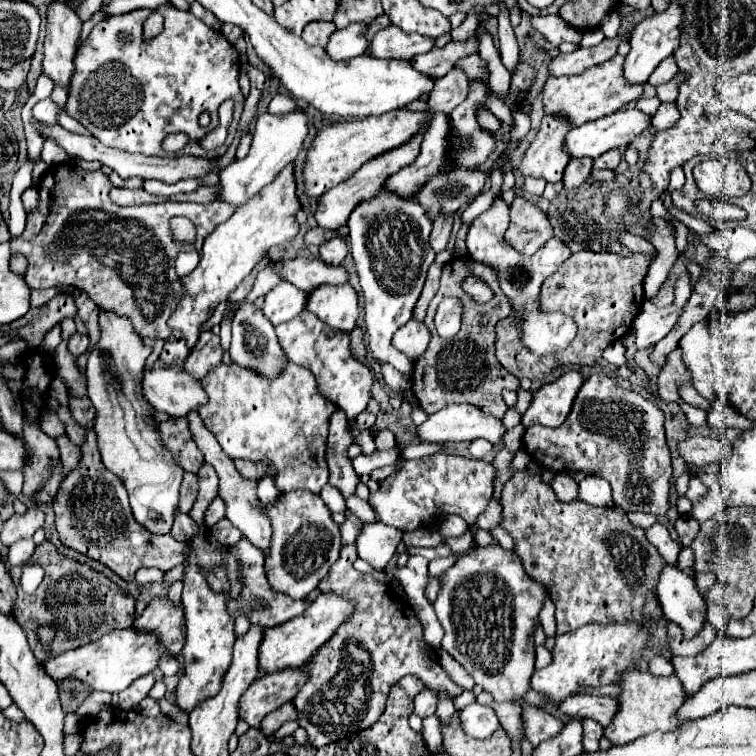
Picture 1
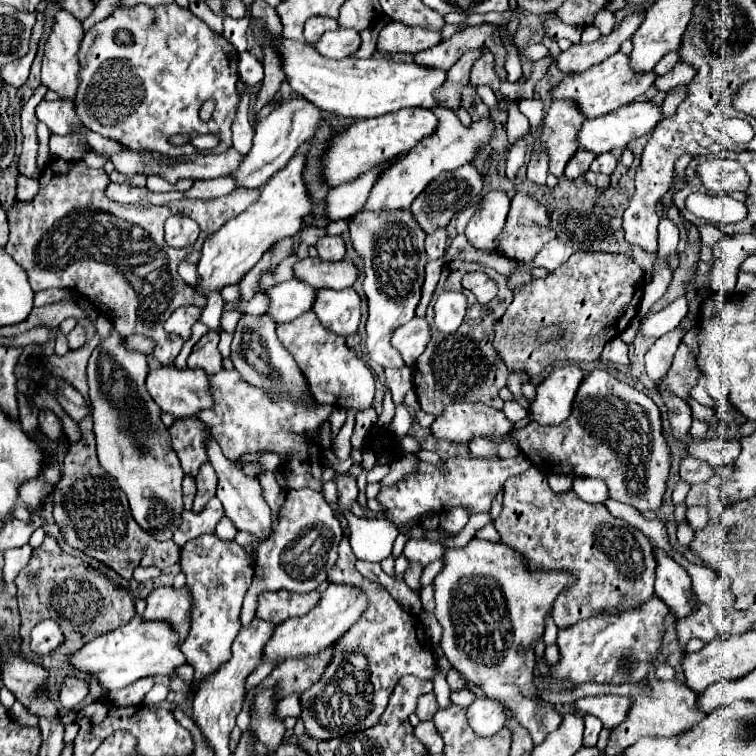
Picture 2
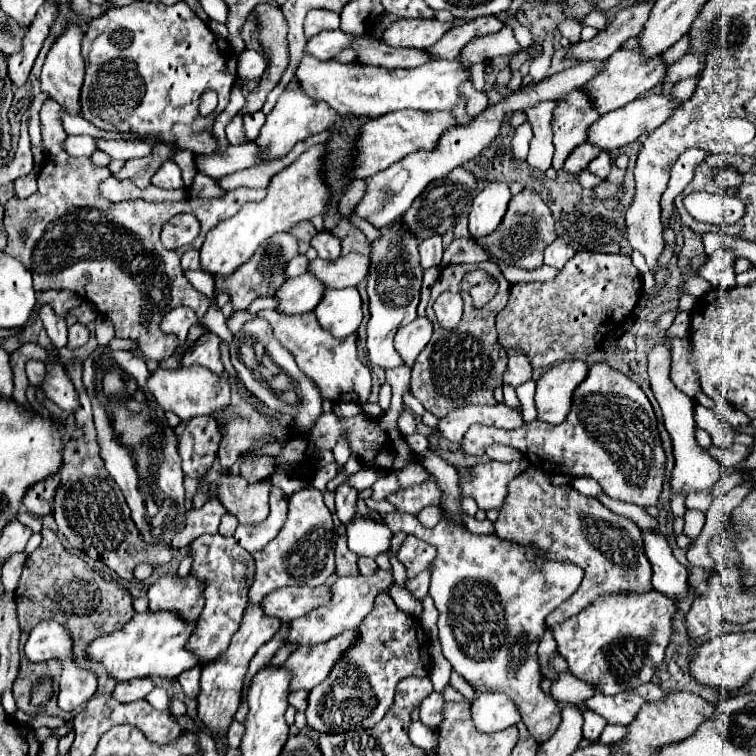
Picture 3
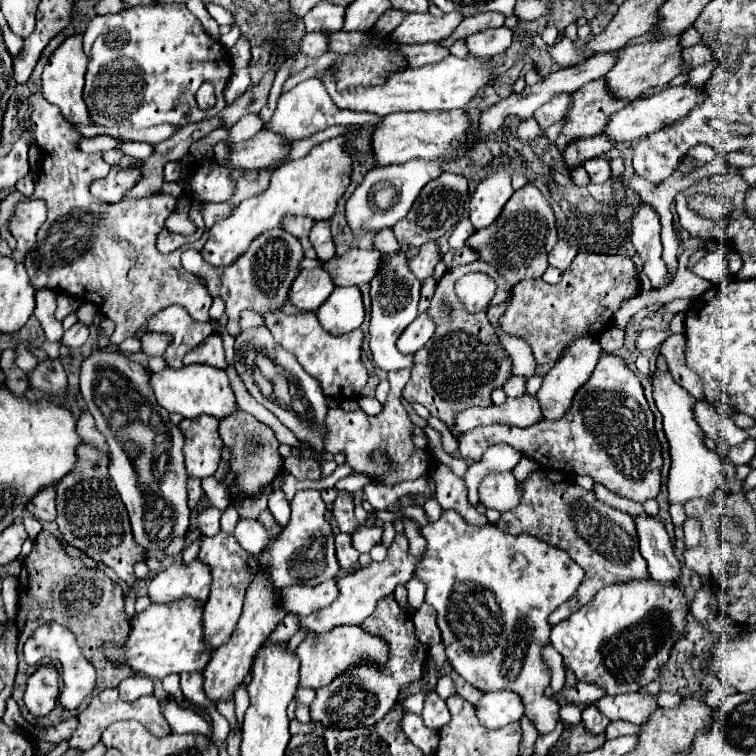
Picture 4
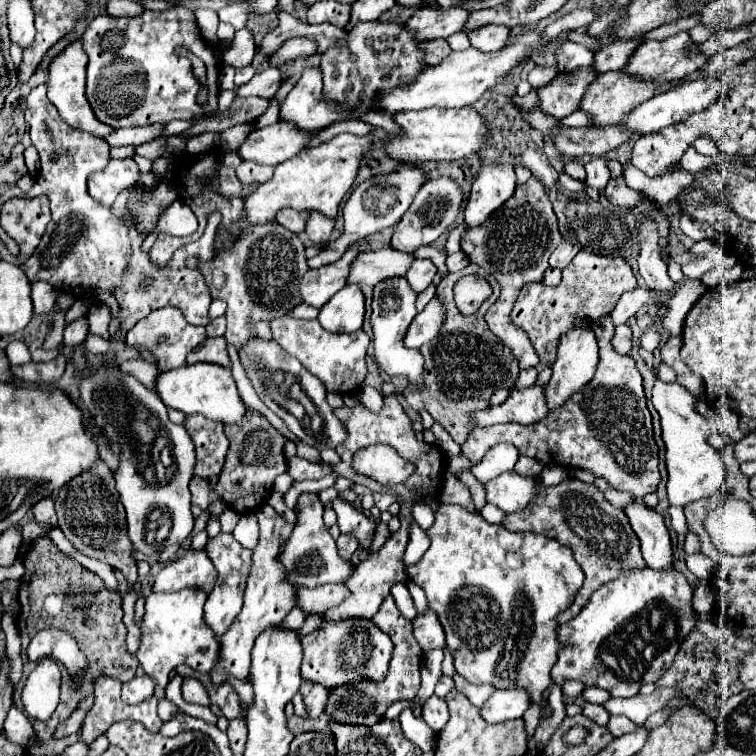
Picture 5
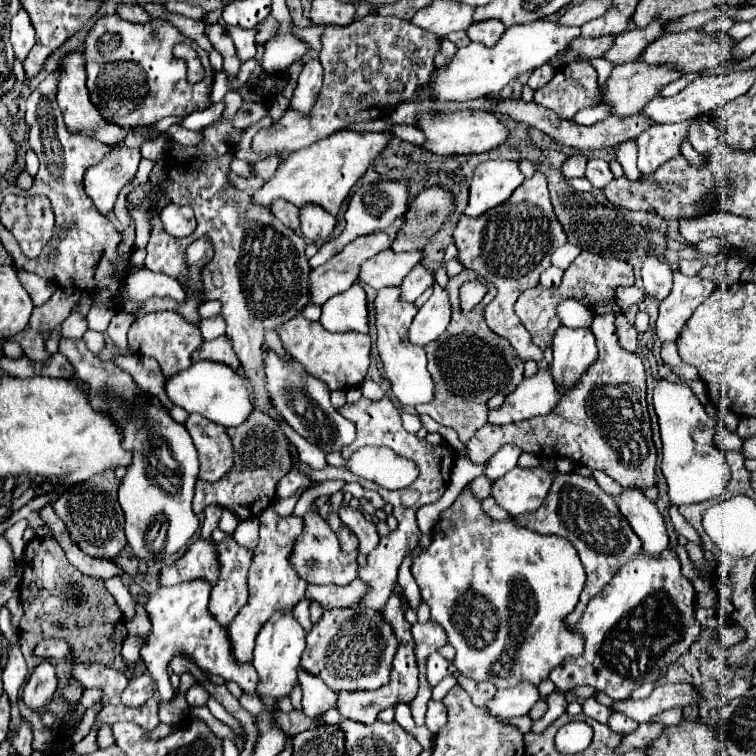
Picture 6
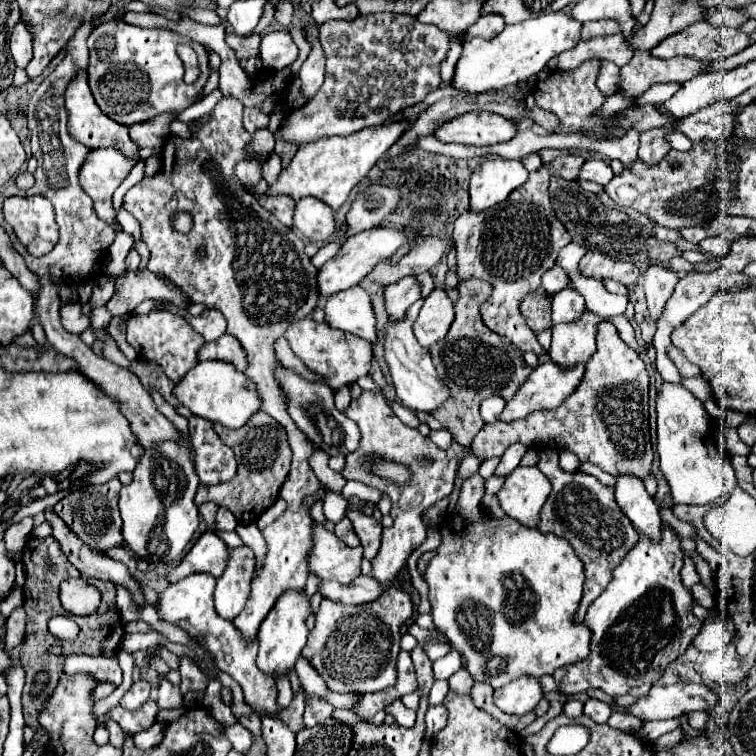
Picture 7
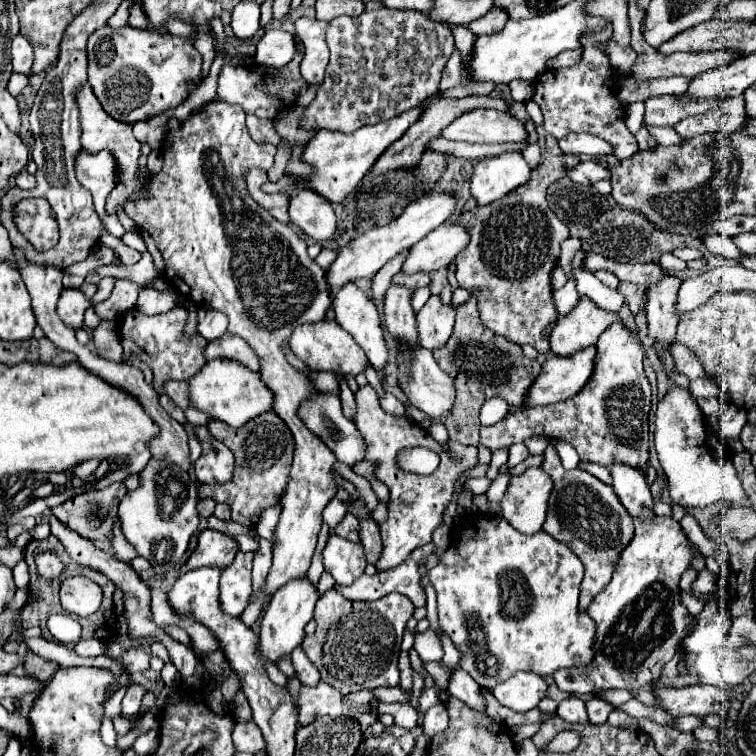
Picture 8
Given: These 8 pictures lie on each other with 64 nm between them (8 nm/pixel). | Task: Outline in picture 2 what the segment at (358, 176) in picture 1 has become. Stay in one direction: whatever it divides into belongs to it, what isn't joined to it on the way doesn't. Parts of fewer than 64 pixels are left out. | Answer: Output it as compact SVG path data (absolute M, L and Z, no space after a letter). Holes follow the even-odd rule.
M376 168L376 172L366 172L354 182L346 182L342 186L332 188L330 194L326 196L326 216L330 220L340 220L340 218L348 218L360 212L368 198L372 184L376 182L376 176L382 170L384 168Z

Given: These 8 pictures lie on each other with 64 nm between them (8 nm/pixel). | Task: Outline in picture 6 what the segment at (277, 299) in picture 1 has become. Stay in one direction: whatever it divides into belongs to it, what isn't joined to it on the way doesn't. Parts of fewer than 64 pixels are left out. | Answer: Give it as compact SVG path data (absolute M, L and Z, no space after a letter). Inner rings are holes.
M374 232L374 234L366 234L366 236L358 236L356 240L352 240L340 254L336 254L332 260L328 260L326 264L322 264L320 268L314 268L310 274L310 292L312 292L312 302L314 304L324 304L328 298L332 298L334 294L340 294L344 290L348 290L352 284L358 282L360 270L362 270L362 262L370 260L372 256L376 256L378 252L390 250L392 248L394 238L388 236L386 232Z

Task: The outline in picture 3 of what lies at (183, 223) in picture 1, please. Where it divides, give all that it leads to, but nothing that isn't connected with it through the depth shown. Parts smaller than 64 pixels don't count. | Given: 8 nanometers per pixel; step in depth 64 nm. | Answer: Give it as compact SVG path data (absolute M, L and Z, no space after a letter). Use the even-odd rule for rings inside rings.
M180 214L174 216L164 228L162 228L162 246L166 250L178 250L192 240L196 240L200 232L200 222L194 218L194 214Z

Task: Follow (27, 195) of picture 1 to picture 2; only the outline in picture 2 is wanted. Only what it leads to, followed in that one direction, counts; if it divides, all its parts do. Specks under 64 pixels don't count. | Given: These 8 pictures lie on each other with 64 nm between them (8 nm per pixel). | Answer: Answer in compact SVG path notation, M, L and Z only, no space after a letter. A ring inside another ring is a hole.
M18 176L18 182L16 182L16 198L18 200L32 200L32 196L36 196L36 192L38 192L36 178Z

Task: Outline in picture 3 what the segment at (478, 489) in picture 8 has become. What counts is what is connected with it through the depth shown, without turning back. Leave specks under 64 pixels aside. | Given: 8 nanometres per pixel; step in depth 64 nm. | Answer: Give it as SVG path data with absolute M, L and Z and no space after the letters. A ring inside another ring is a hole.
M406 512L384 514L384 520L386 520L386 524L388 524L388 528L390 528L392 532L402 530L402 532L406 532L406 534L412 534L412 536L416 536L416 538L420 538L420 540L432 544L432 546L436 548L436 552L438 552L436 558L434 558L434 560L430 562L430 566L428 566L428 570L430 570L430 598L434 600L434 606L436 606L438 612L440 612L440 616L438 616L438 630L440 630L440 644L442 644L442 652L444 652L446 660L452 664L452 668L454 668L462 678L466 678L466 680L474 686L476 692L504 692L504 694L508 694L510 700L514 700L514 702L518 704L520 716L522 716L524 724L528 726L530 734L536 738L536 742L546 742L546 740L556 732L556 728L558 728L558 724L560 724L560 708L558 708L556 700L554 700L552 696L544 694L542 688L540 688L540 682L542 682L544 676L542 676L540 666L538 666L536 650L538 650L538 644L540 644L540 640L542 640L542 636L544 636L544 632L546 632L546 622L544 622L546 616L548 616L552 610L556 610L572 592L576 592L576 588L580 586L582 576L584 576L582 568L578 568L576 564L570 564L568 560L550 560L550 558L544 558L544 556L540 556L540 554L542 554L540 550L536 550L536 548L532 548L532 546L524 546L524 544L516 544L516 542L504 540L504 538L500 538L498 534L474 534L474 532L470 532L466 526L456 524L456 522L452 522L450 518L442 518L434 528L424 528L424 526L420 524L420 520L418 520L414 514L406 514Z

